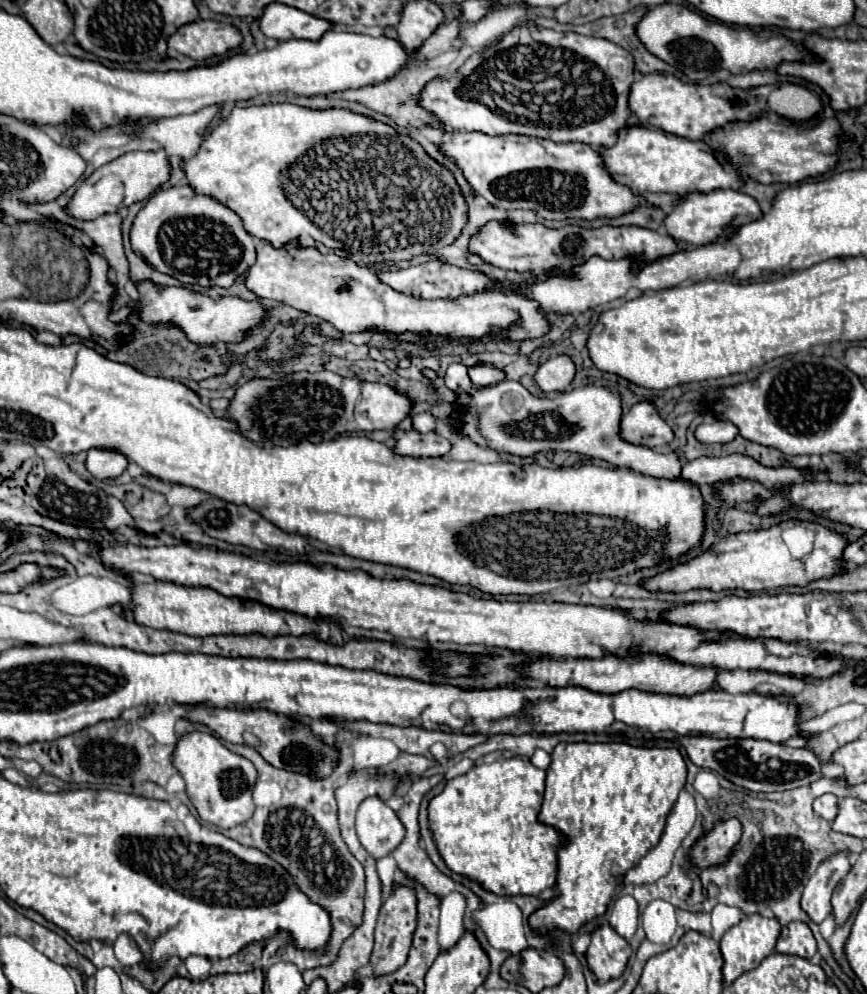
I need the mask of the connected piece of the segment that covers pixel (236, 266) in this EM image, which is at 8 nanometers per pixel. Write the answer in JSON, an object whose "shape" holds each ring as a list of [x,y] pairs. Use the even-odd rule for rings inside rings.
{"shape":[[[175,186],[155,192],[135,216],[129,238],[131,238],[131,248],[137,256],[143,256],[155,270],[169,274],[187,286],[229,288],[233,280],[245,274],[247,268],[255,262],[255,242],[253,236],[243,228],[241,218],[227,206],[219,204],[217,200],[195,194],[191,186]]]}

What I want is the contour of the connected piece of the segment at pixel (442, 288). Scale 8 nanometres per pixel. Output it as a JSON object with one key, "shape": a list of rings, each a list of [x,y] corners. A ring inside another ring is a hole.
{"shape":[[[429,260],[417,266],[409,266],[403,270],[393,270],[393,272],[377,272],[377,278],[391,286],[393,290],[407,294],[407,296],[415,296],[415,298],[423,298],[423,300],[455,300],[467,294],[475,294],[475,292],[489,292],[497,282],[493,278],[489,278],[487,274],[479,272],[479,270],[465,270],[453,264],[447,264],[443,260]]]}

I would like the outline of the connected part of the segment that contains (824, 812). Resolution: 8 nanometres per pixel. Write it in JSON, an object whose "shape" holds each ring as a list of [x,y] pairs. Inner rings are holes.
{"shape":[[[823,794],[813,802],[813,810],[825,820],[833,820],[837,816],[837,802],[839,798],[835,794]]]}

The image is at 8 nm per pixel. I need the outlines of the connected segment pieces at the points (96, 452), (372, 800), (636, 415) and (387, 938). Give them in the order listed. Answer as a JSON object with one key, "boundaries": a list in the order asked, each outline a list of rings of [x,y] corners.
{"boundaries":[[[[91,448],[91,452],[87,452],[87,468],[99,480],[121,476],[127,462],[127,456],[121,452],[111,452],[109,448]]],[[[369,796],[357,808],[357,836],[373,858],[383,858],[401,844],[405,828],[395,810],[379,796]]],[[[637,402],[621,418],[621,438],[629,444],[657,448],[673,440],[673,430],[661,418],[653,402]]],[[[395,886],[387,896],[387,900],[383,902],[383,908],[379,910],[379,916],[377,916],[375,948],[371,956],[375,974],[395,972],[399,966],[407,962],[407,952],[411,948],[415,928],[417,928],[417,892],[411,886]]]]}

